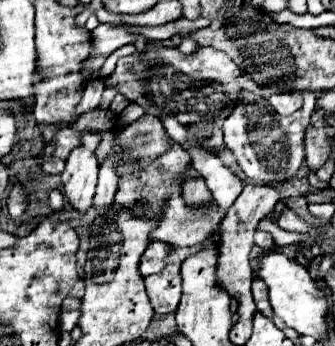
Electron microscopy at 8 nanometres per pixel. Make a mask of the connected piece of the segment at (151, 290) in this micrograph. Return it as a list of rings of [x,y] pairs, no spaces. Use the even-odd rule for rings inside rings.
[[[199,246],[173,248],[167,256],[165,268],[155,276],[145,278],[147,294],[149,294],[149,300],[151,300],[151,306],[155,312],[159,312],[159,314],[175,312],[175,308],[179,304],[179,296],[181,296],[179,266],[187,256],[195,254],[197,250],[199,250]]]

